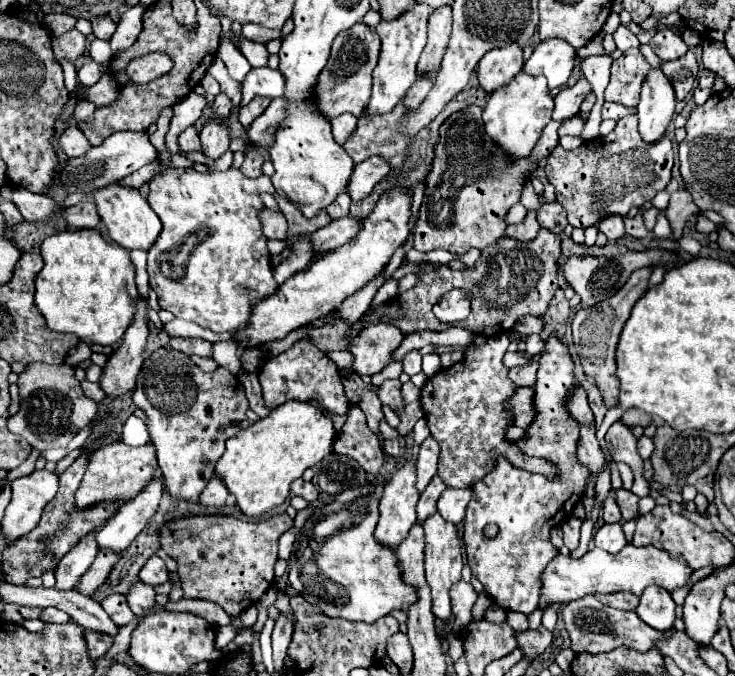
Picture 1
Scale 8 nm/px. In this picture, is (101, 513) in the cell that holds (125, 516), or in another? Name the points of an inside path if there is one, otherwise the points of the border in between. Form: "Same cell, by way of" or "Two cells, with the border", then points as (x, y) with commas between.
Two cells, with the border (96, 531), (101, 529), (111, 516), (115, 515), (115, 512), (120, 508), (121, 502)

